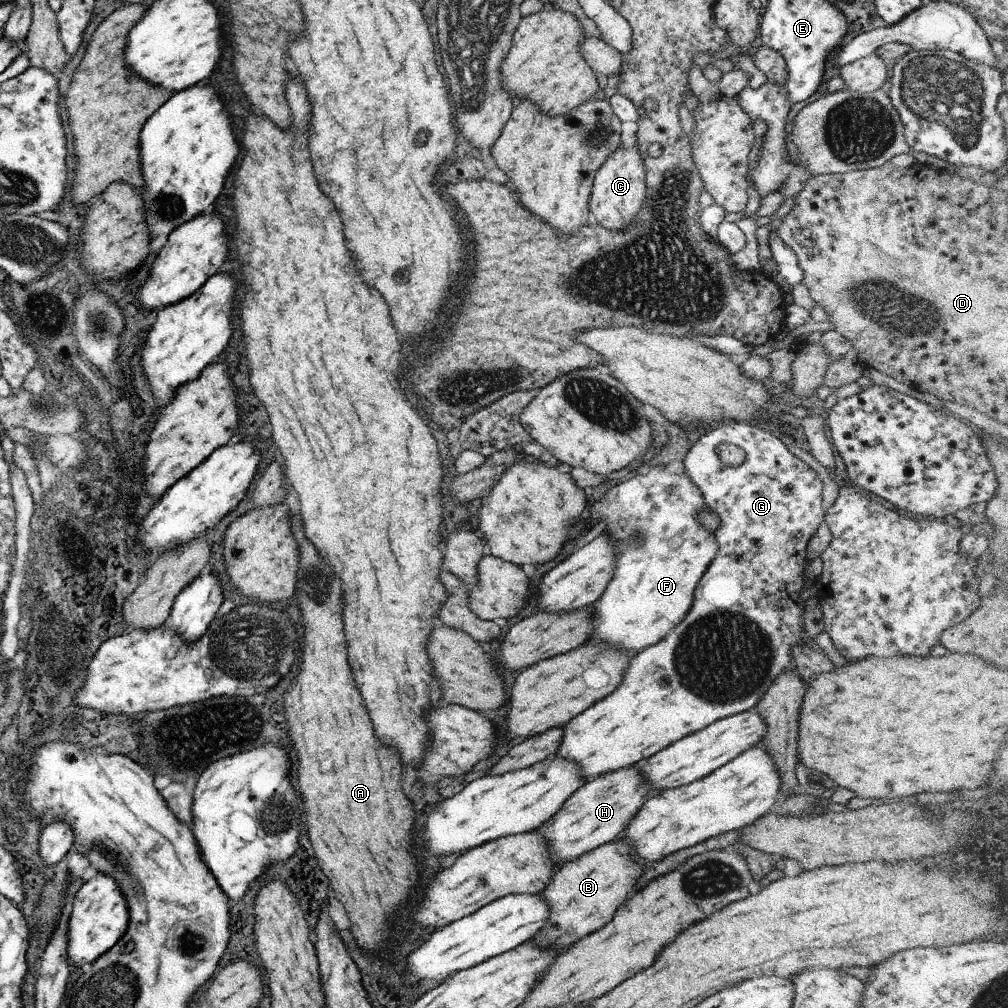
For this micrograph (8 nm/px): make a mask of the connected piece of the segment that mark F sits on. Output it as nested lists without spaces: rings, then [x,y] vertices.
[[[665,467],[647,468],[644,473],[614,486],[599,502],[588,506],[584,517],[571,529],[573,537],[581,534],[584,529],[588,532],[595,524],[604,521],[606,528],[603,532],[608,533],[619,548],[614,576],[602,596],[592,604],[595,627],[590,641],[606,641],[613,647],[636,654],[662,640],[684,620],[693,605],[697,584],[719,551],[715,534],[698,522],[697,512],[704,507],[703,494],[689,476],[685,473],[670,474]]]

